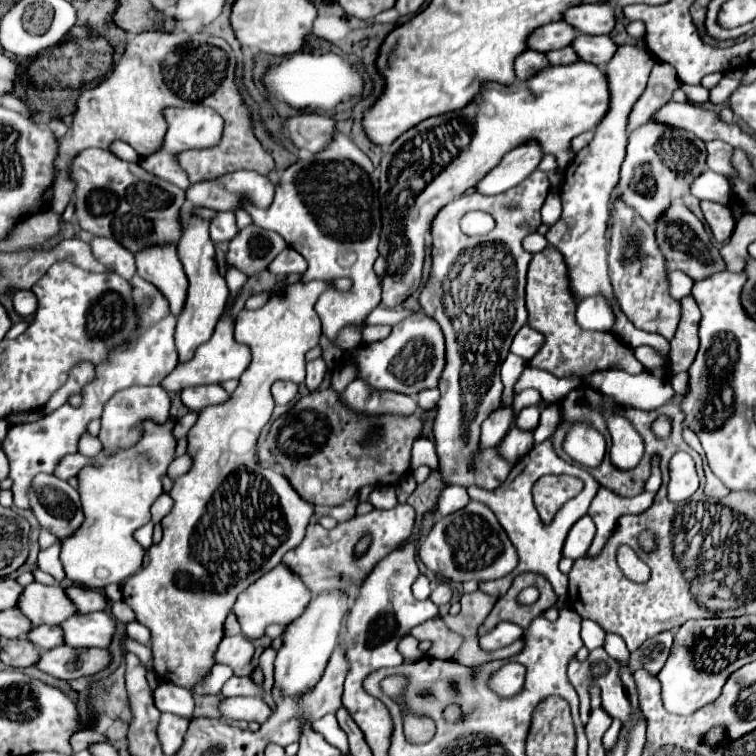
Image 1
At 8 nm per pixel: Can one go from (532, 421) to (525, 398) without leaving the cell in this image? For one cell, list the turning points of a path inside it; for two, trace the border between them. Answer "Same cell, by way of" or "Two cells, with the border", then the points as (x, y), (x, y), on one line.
Two cells, with the border (516, 426), (517, 419), (519, 418), (521, 411), (523, 411), (523, 409), (526, 409), (527, 407), (534, 406)

